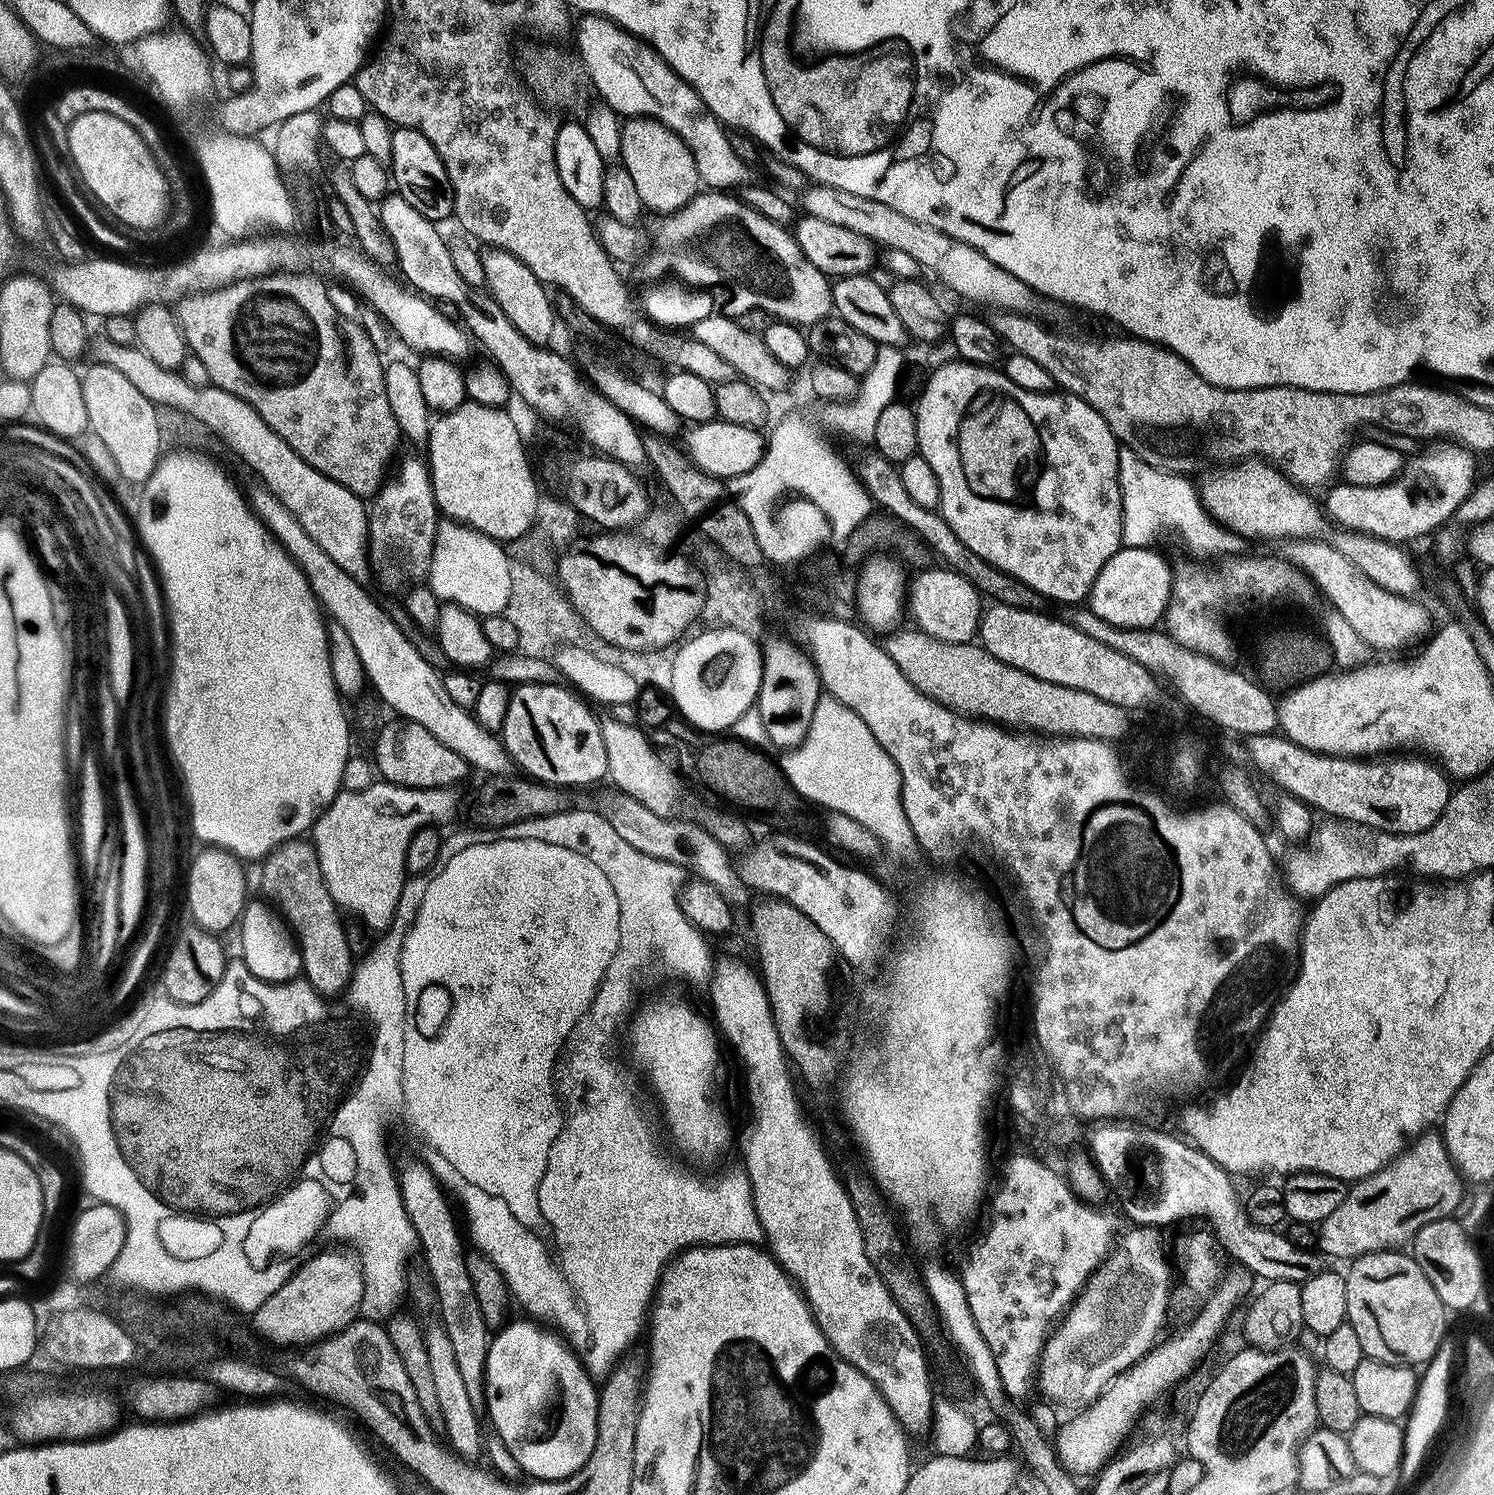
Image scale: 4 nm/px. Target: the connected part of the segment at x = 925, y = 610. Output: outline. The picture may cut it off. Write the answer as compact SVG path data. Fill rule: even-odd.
M948 566L917 571L914 576L906 588L906 608L910 620L916 623L913 625L930 638L938 638L942 642L969 643L980 627L982 593L979 589Z

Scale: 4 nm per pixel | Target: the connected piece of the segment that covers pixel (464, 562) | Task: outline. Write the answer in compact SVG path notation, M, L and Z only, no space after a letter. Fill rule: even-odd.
M445 519L437 526L426 583L444 604L457 604L481 618L501 615L510 602L513 565L504 548L501 541L491 540L467 524Z

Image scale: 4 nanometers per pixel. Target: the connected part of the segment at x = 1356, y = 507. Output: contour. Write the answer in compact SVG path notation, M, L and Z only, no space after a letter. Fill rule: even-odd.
M1455 442L1437 444L1421 456L1410 456L1399 475L1389 483L1366 487L1338 482L1334 488L1329 487L1324 501L1325 513L1335 525L1397 544L1437 531L1453 517L1476 480L1473 453Z

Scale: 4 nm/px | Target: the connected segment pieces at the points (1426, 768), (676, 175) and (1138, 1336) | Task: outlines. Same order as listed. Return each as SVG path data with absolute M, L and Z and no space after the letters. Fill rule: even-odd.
M1277 733L1270 734L1260 734L1249 737L1246 742L1248 760L1254 764L1255 768L1262 772L1264 775L1268 776L1283 793L1288 793L1297 799L1301 800L1303 803L1307 804L1309 807L1324 811L1325 815L1329 817L1344 819L1347 822L1353 822L1355 824L1364 825L1372 827L1376 830L1382 830L1384 832L1390 832L1392 834L1412 834L1424 831L1429 826L1436 822L1437 818L1441 816L1441 812L1447 806L1447 802L1452 793L1452 786L1449 786L1449 779L1445 776L1445 773L1435 764L1430 764L1428 761L1422 758L1414 758L1410 755L1412 754L1398 754L1400 756L1394 758L1395 756L1388 756L1385 758L1355 758L1355 757L1345 757L1345 756L1330 756L1322 755L1320 753L1308 751L1305 748L1298 746L1292 740L1287 737Z
M629 116L621 123L620 132L619 163L624 166L633 179L638 196L640 196L645 209L652 209L656 211L656 214L667 214L676 212L686 202L692 200L693 196L699 191L701 178L698 174L698 168L694 166L694 154L690 154L686 142L682 142L682 138L678 138L678 134L674 134L674 130L670 130L662 122L658 122L649 116Z
M1136 1226L1088 1276L1084 1289L1053 1327L1038 1361L1036 1384L1052 1402L1082 1410L1112 1380L1155 1347L1170 1304L1170 1266L1157 1227Z

